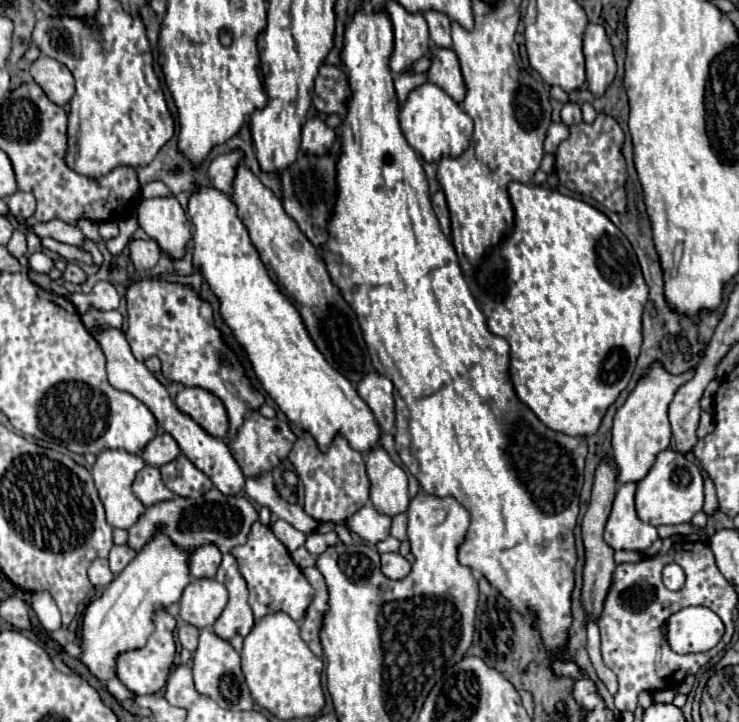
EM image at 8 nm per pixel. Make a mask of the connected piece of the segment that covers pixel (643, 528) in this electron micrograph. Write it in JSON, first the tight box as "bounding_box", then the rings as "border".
{"bounding_box":[606,483,658,553],"border":[[[636,483],[620,485],[614,497],[614,507],[606,523],[606,543],[618,551],[638,551],[644,553],[656,539],[658,531],[654,525],[648,525],[638,519],[634,509],[634,491]]]}

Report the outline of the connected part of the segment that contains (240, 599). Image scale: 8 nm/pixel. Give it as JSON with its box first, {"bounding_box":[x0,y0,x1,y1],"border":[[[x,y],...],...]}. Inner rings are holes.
{"bounding_box":[214,553,254,639],"border":[[[230,553],[224,555],[222,565],[216,573],[216,579],[224,579],[224,585],[230,593],[230,599],[228,599],[222,615],[214,623],[216,635],[220,635],[222,639],[232,639],[234,635],[246,637],[250,633],[250,629],[254,627],[254,617],[252,617],[252,609],[248,605],[246,581],[240,575],[234,555],[230,555]]]}

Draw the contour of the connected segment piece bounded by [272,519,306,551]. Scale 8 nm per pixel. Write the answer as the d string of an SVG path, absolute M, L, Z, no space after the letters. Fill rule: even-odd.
M278 519L278 521L272 525L272 531L274 531L274 535L286 545L288 551L298 549L298 547L304 545L304 541L306 541L306 535L304 535L302 531L296 531L290 523L284 523L282 519Z

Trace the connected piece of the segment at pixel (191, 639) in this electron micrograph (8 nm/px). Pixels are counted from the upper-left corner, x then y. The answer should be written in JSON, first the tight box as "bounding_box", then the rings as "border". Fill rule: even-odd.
{"bounding_box":[178,625,198,653],"border":[[[182,625],[178,627],[178,641],[184,649],[188,649],[190,653],[196,651],[196,643],[198,643],[198,629],[194,625]]]}

